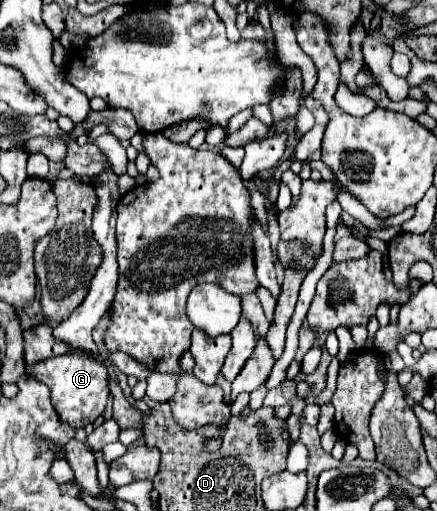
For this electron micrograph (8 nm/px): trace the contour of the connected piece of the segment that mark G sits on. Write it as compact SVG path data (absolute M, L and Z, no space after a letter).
M74 350L70 354L54 356L48 360L42 360L28 370L34 374L40 382L44 382L52 392L52 406L56 408L62 422L78 428L88 422L94 422L106 408L106 402L110 398L110 376L106 366L90 354L90 350Z

